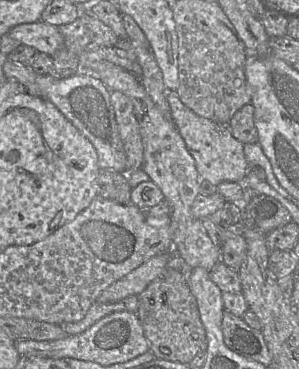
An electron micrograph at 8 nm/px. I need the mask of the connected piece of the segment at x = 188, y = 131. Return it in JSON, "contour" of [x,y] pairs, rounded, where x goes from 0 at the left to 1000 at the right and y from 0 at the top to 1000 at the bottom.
{"contour":[[[592,244],[559,247],[559,274],[569,287],[575,325],[652,434],[669,482],[719,504],[749,491],[803,496],[816,491],[833,466],[833,442],[816,417],[816,390],[776,366],[763,336],[732,336],[652,309],[609,279]]]}

